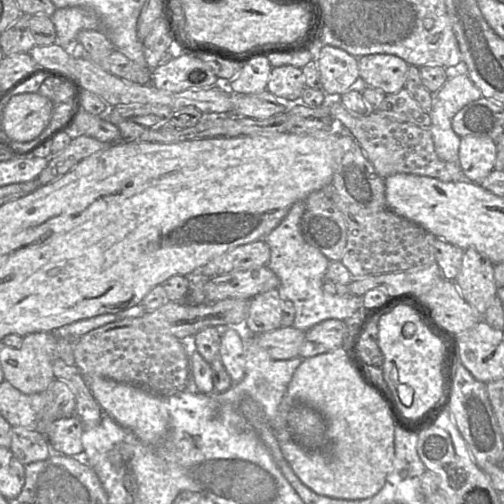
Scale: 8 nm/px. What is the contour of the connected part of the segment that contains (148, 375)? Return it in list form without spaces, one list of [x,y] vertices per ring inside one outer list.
[[[142,313],[105,324],[76,339],[74,365],[83,376],[109,378],[160,397],[181,393],[188,389],[190,382],[190,359],[185,342],[170,334],[145,330]]]

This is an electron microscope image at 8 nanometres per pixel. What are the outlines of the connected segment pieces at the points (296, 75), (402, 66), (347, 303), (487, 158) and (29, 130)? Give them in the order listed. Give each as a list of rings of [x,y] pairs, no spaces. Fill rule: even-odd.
[[[282,65],[272,68],[266,90],[289,103],[297,103],[305,87],[305,77],[301,68]]]
[[[372,54],[358,59],[359,76],[366,86],[380,89],[386,95],[405,87],[409,64],[390,54]]]
[[[304,202],[294,204],[281,223],[265,237],[264,241],[268,244],[271,253],[267,267],[277,275],[280,281],[277,291],[283,299],[291,301],[294,305],[293,327],[307,332],[327,319],[345,321],[364,305],[361,296],[349,293],[331,294],[324,291],[324,276],[330,260],[304,240],[301,231],[304,209]]]
[[[465,136],[459,147],[459,165],[466,178],[479,183],[495,169],[497,148],[488,137]]]
[[[38,92],[12,95],[4,102],[3,126],[13,141],[28,142],[48,126],[53,103]]]

